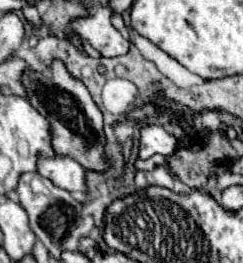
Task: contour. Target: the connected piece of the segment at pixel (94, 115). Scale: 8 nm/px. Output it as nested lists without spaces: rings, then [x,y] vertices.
[[[54,61],[48,69],[50,77],[40,71],[28,69],[22,81],[30,95],[30,103],[38,109],[44,117],[48,117],[52,125],[52,145],[58,157],[70,157],[80,163],[86,171],[106,173],[110,169],[108,155],[106,155],[106,137],[102,129],[102,113],[92,101],[88,89],[68,75],[66,67],[60,61]]]

